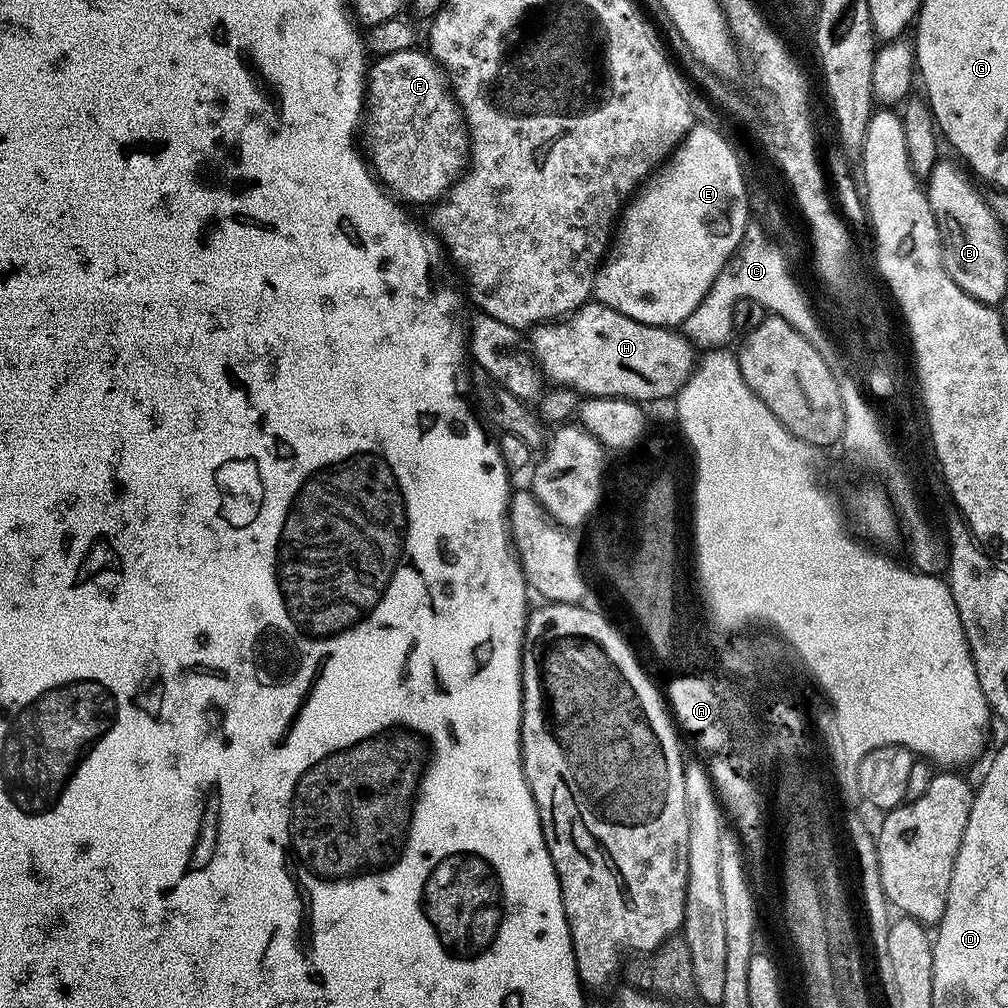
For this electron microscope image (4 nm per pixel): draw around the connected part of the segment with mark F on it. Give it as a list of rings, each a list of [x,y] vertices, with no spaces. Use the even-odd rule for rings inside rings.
[[[419,47],[398,50],[394,54],[379,57],[369,67],[366,111],[362,117],[362,148],[376,179],[395,199],[408,206],[428,204],[436,199],[439,201],[453,182],[460,179],[470,155],[464,118],[450,91],[444,69],[427,51]]]

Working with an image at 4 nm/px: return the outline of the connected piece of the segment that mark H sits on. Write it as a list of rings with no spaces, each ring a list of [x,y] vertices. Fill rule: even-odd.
[[[589,302],[580,307],[577,311],[571,313],[567,318],[561,318],[555,322],[546,324],[537,324],[535,328],[531,329],[530,336],[532,336],[532,348],[530,347],[531,355],[534,357],[535,363],[539,367],[545,381],[551,382],[553,385],[561,388],[571,388],[577,394],[583,394],[585,397],[624,397],[627,400],[635,402],[645,402],[644,400],[664,400],[675,397],[676,393],[685,384],[692,375],[694,367],[694,356],[692,360],[692,353],[694,347],[692,342],[681,334],[675,327],[669,326],[667,328],[660,328],[656,324],[643,324],[634,318],[630,318],[626,314],[622,314],[613,308],[607,308],[605,304],[599,302]]]

